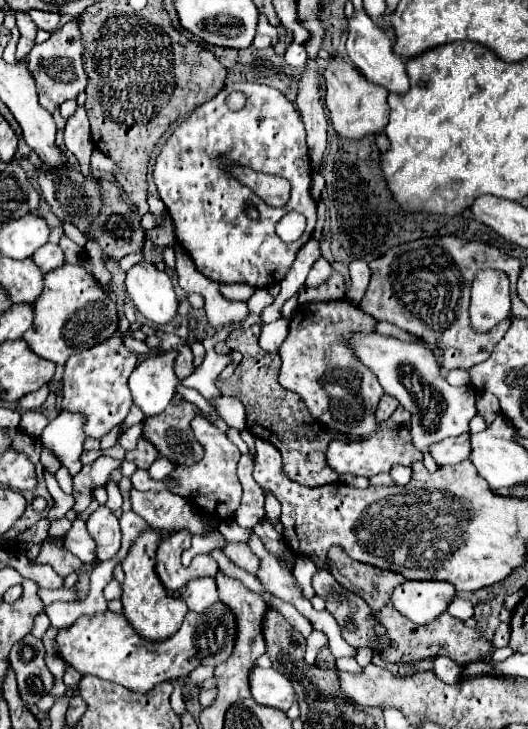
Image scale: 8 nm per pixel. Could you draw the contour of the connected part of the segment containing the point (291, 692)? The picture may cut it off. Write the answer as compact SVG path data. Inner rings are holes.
M255 667L249 679L251 679L251 697L261 705L289 711L293 701L297 701L297 693L291 681L285 675L277 673L275 669Z

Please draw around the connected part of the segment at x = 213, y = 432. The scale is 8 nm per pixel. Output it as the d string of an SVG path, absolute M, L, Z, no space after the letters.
M203 415L195 417L191 421L191 427L193 427L193 433L197 437L197 441L203 445L205 449L205 457L197 463L197 465L179 465L175 473L171 473L171 477L175 477L181 485L175 489L177 495L183 495L183 497L195 497L199 499L215 499L217 503L219 501L227 501L229 503L229 511L213 511L213 517L215 519L223 519L223 517L231 517L235 513L235 509L239 507L239 501L241 501L241 483L235 475L235 469L237 469L237 461L241 457L239 449L209 421L205 419Z

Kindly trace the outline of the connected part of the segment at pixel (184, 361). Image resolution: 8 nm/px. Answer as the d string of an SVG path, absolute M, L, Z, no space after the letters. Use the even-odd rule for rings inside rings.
M179 345L175 347L177 357L175 357L175 375L179 375L179 379L185 379L193 373L193 353L189 349L189 345Z

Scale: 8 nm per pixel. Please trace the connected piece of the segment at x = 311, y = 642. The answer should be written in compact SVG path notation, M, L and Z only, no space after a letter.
M311 631L311 635L307 637L307 655L305 655L305 661L307 663L315 663L317 655L329 645L329 639L323 631Z

